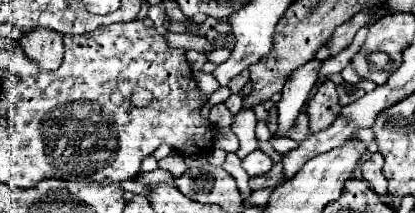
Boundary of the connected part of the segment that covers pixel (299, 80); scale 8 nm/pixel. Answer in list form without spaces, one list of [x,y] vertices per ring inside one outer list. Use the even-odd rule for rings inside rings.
[[[311,59],[303,67],[299,67],[299,71],[291,73],[291,79],[287,79],[283,87],[283,97],[277,103],[279,131],[287,131],[295,125],[301,107],[305,105],[311,89],[319,81],[319,69],[321,69],[321,61]]]

